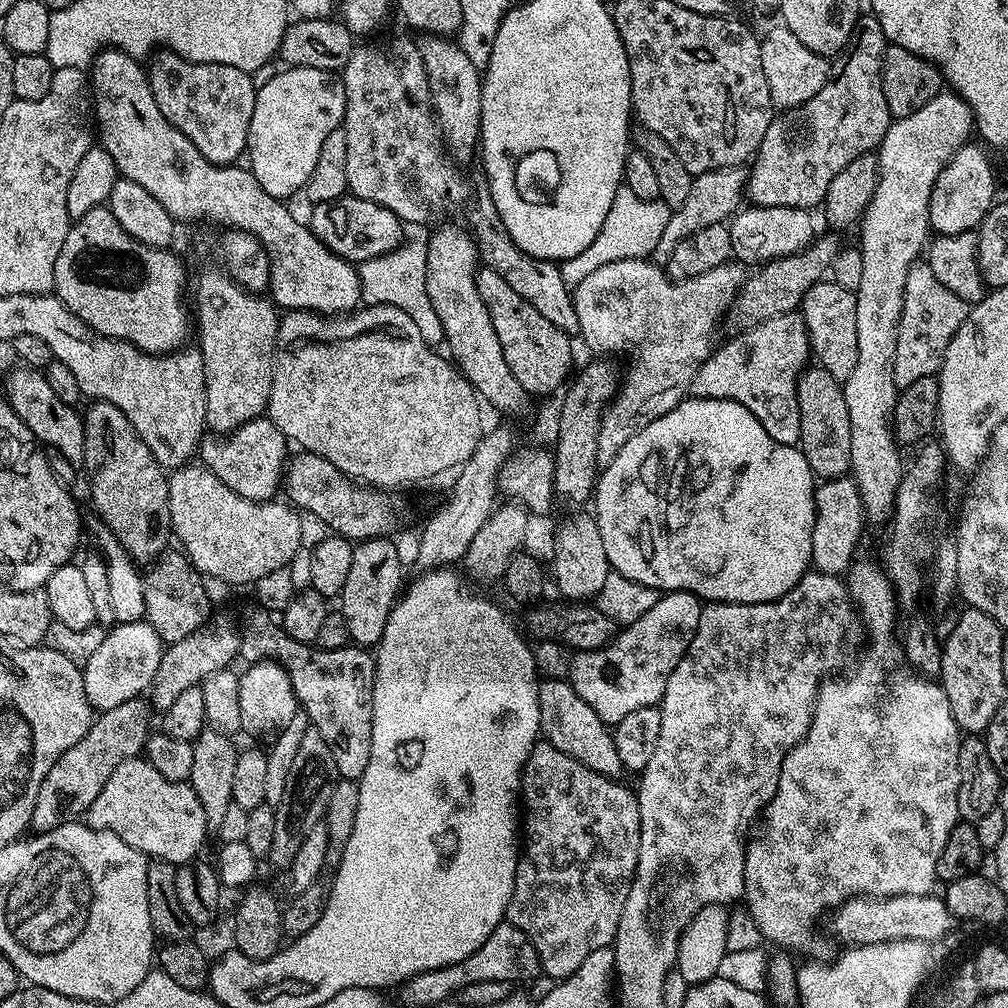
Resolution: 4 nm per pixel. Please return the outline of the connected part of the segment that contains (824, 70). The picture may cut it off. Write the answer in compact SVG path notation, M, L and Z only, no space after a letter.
M777 26L762 36L760 53L762 70L766 73L766 86L770 86L773 109L787 110L802 106L810 102L810 98L814 98L814 94L818 94L822 86L826 86L830 75L829 57L822 56L819 52L810 50L810 46L798 42L798 34L788 28Z

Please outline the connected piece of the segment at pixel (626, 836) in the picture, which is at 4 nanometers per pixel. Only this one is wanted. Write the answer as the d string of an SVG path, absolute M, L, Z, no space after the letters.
M547 742L536 743L522 769L522 855L516 862L514 890L506 920L533 944L543 975L553 976L556 982L573 976L594 950L609 947L616 938L628 890L640 861L637 793L620 782L598 774Z

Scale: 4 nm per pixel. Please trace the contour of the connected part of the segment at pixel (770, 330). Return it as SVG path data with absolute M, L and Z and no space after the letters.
M799 311L782 314L741 331L725 348L717 347L698 370L698 374L694 374L690 392L693 397L702 400L733 400L746 406L746 410L750 410L750 414L754 414L754 418L762 422L770 438L774 438L779 444L796 446L800 443L800 407L796 387L800 375L806 371L809 363L807 360L810 360L810 345L803 315Z

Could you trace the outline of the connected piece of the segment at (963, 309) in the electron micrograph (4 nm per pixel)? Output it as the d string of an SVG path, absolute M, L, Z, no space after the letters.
M917 262L912 265L910 274L906 274L906 290L902 302L902 314L898 326L898 350L894 354L894 378L897 389L910 386L910 382L918 382L918 378L936 376L944 365L944 355L954 338L954 334L962 326L962 322L968 319L970 308L958 294L950 294L938 278L934 278L934 270L930 270L927 262Z

